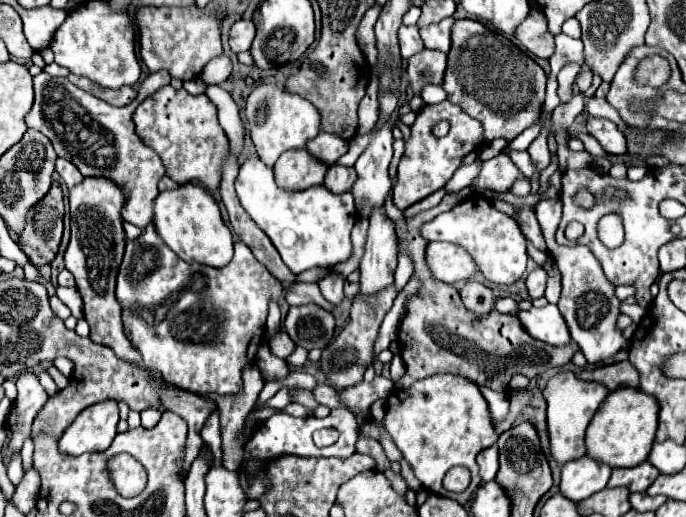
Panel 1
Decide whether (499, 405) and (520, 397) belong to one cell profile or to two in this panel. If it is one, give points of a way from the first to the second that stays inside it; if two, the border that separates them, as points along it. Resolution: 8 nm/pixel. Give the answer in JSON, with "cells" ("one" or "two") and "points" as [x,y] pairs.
{"cells":"two","points":[[494,423],[500,424],[502,421],[504,421],[505,416],[508,416],[510,408],[508,393]]}

